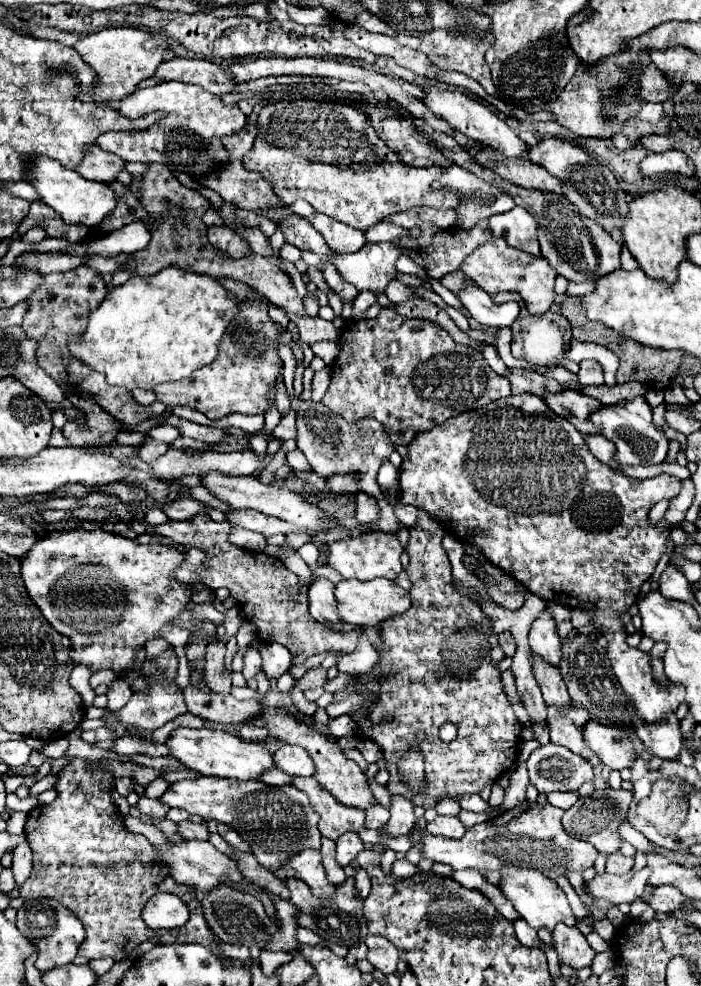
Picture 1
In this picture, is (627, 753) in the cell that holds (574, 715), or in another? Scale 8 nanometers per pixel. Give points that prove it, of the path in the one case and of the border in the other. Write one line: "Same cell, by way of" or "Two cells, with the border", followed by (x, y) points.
Two cells, with the border (591, 719), (584, 725), (584, 727), (582, 727), (584, 743), (586, 744), (586, 747), (589, 747), (599, 757), (599, 760), (602, 762), (602, 765)

